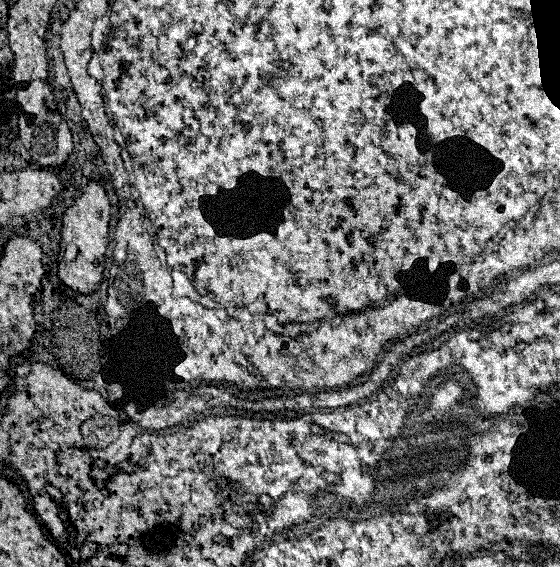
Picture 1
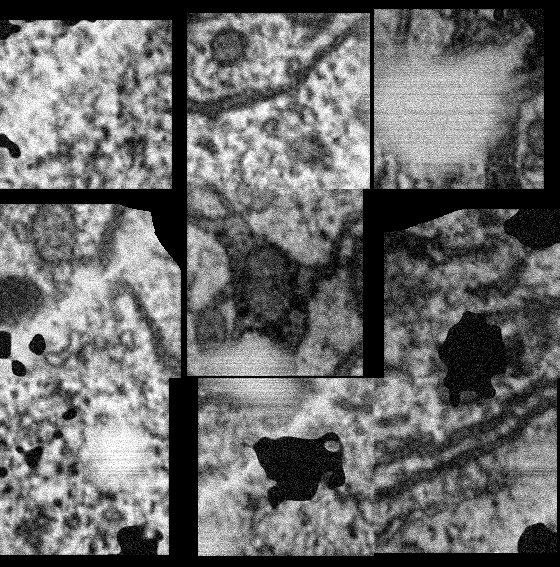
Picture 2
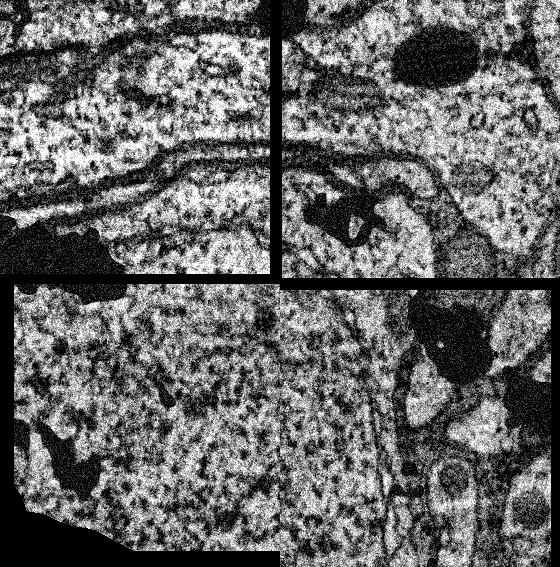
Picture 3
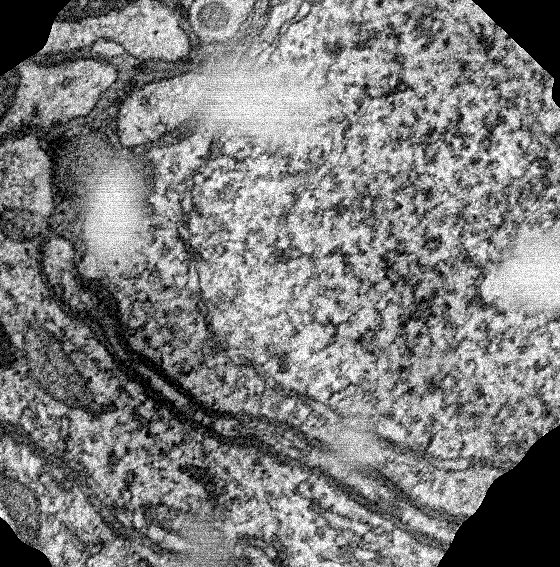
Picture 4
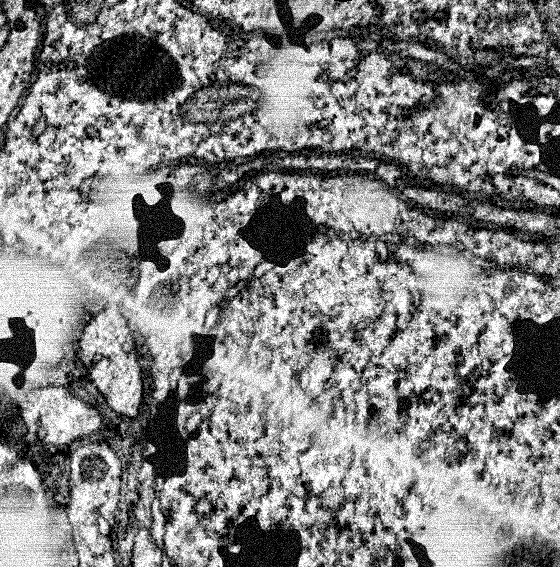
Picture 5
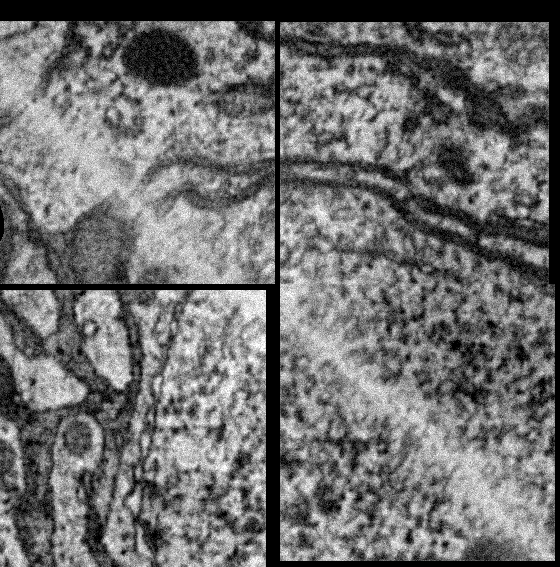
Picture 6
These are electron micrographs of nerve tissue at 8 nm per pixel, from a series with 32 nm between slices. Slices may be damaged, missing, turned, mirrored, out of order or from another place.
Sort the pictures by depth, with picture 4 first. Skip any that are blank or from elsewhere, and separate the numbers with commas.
4, 5, 3, 6, 2, 1

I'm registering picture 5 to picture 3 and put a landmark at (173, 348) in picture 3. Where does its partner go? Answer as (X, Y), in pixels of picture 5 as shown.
(412, 365)

